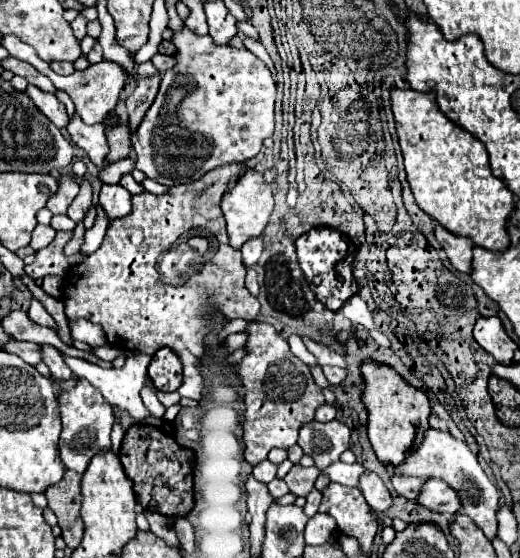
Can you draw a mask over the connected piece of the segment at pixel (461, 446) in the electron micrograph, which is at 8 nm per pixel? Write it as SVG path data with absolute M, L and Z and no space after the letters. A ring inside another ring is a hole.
M429 428L427 434L423 434L423 442L419 448L409 454L403 464L385 464L389 476L417 476L417 478L441 478L447 482L457 494L463 508L463 514L467 514L487 538L493 538L497 534L497 518L495 510L499 506L499 492L479 466L475 454L469 450L469 446L463 440L457 440L451 436L449 430L437 430Z

